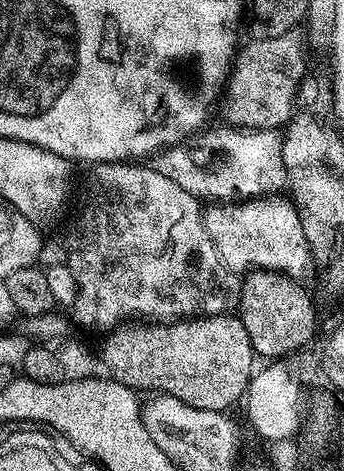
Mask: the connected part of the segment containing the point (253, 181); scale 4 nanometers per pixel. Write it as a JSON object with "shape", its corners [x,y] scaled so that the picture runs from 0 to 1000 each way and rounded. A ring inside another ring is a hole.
{"shape":[[[605,270],[558,287],[549,304],[500,306],[471,316],[445,340],[456,369],[503,378],[526,403],[549,403],[549,412],[573,420],[605,416],[613,429],[683,429],[698,420],[808,410],[811,397],[820,401],[834,389],[820,287],[799,276],[645,270]]]}

